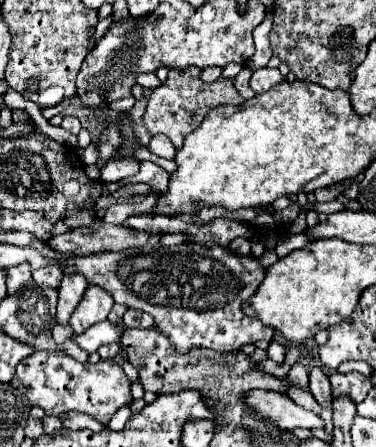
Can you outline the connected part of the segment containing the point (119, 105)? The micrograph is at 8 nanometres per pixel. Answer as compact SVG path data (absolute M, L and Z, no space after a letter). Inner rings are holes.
M133 96L117 100L108 105L108 109L117 113L127 113L134 106L136 100Z

